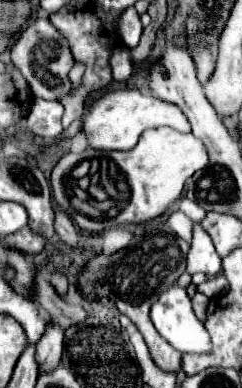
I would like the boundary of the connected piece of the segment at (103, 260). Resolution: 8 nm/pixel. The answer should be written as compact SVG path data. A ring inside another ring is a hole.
M145 233L145 235L135 235L129 243L129 247L113 253L113 255L105 255L105 253L97 253L93 257L87 259L87 263L83 265L83 269L77 273L75 279L75 289L81 297L89 299L89 301L97 301L101 299L103 303L113 301L115 307L119 309L119 313L127 315L137 329L141 331L151 359L155 361L155 365L159 369L165 371L181 371L181 353L177 353L177 349L173 349L153 327L151 319L149 319L149 309L155 303L155 299L159 297L159 293L173 285L179 275L185 271L185 261L187 261L187 253L189 253L189 243L185 239L181 239L179 235L167 235L167 233Z

